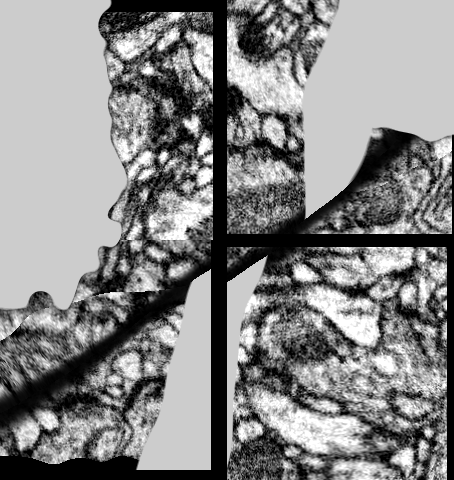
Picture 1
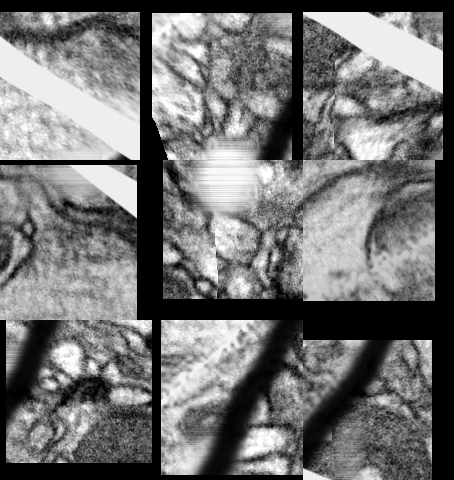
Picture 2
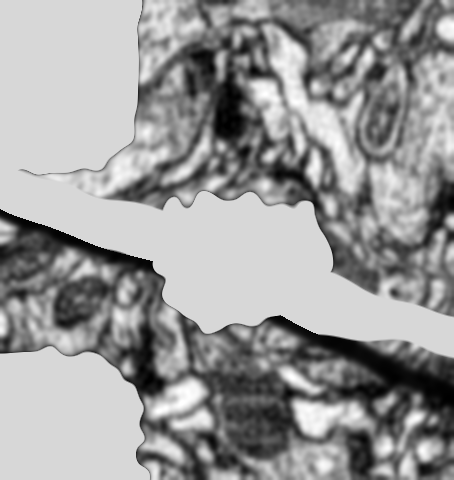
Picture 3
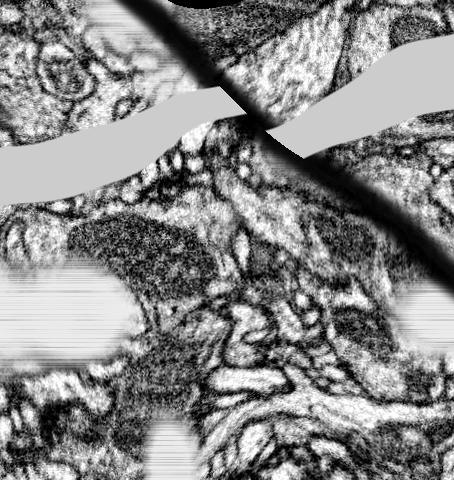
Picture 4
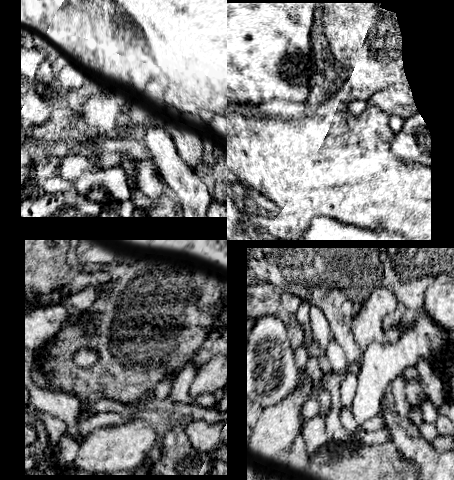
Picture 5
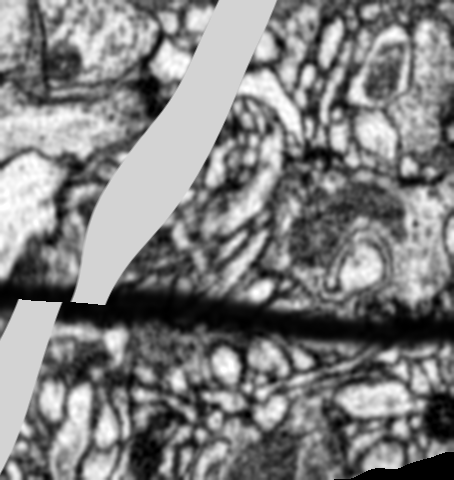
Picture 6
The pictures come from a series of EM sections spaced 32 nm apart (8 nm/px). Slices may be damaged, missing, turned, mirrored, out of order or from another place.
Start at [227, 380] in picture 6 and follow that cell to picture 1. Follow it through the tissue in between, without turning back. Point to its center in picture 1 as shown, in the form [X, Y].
[126, 366]

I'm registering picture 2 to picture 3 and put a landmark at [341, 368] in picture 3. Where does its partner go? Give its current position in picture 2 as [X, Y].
[400, 95]

